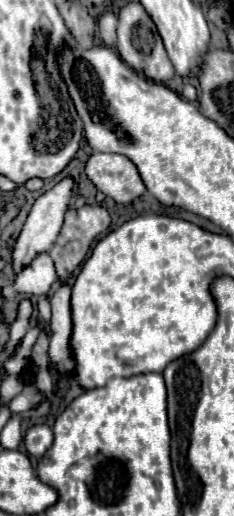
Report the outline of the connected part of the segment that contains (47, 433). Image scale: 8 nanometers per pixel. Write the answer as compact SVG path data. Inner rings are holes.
M38 424L28 430L26 434L26 450L40 458L52 446L52 428L46 424Z

